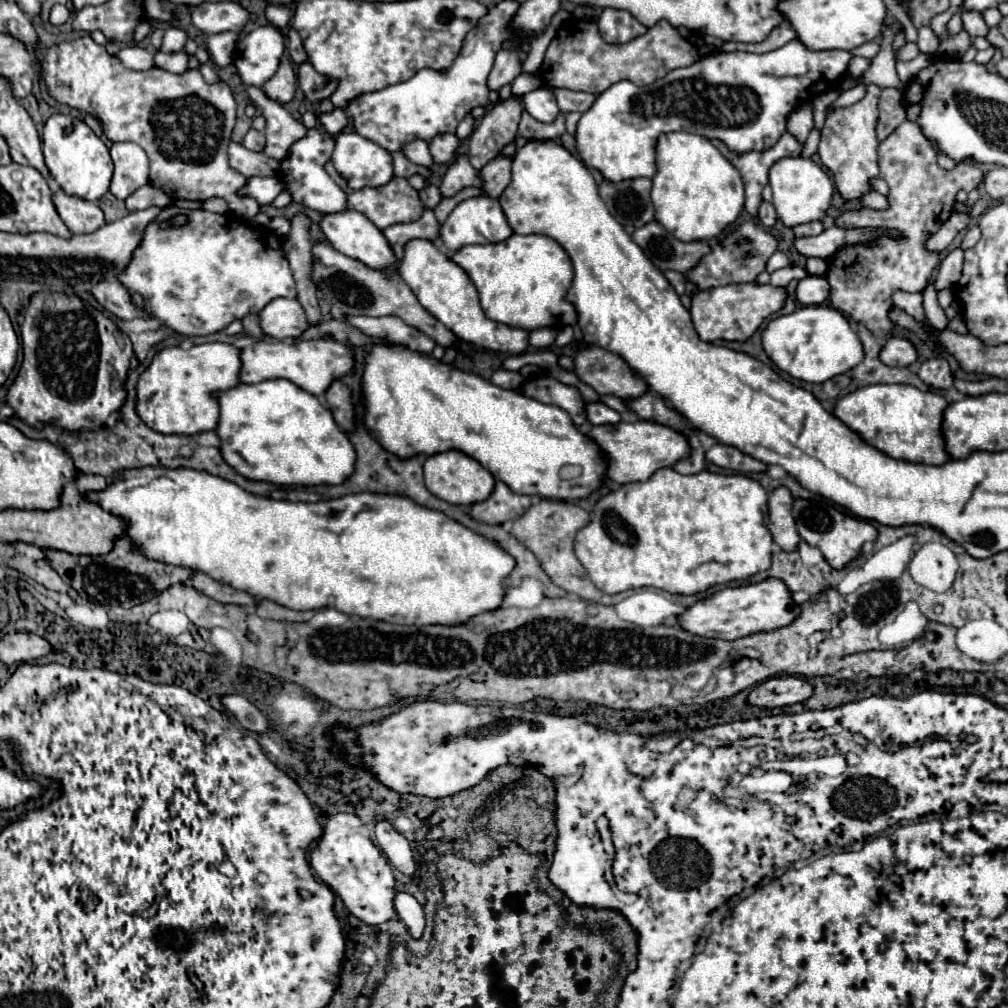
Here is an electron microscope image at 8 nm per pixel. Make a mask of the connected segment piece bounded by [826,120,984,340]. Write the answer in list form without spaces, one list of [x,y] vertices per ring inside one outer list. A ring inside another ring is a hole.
[[[904,122],[900,124],[884,142],[878,146],[878,168],[880,176],[886,180],[890,192],[888,192],[888,210],[872,210],[872,208],[860,208],[860,210],[846,210],[836,218],[836,226],[844,230],[854,230],[854,228],[886,228],[886,230],[896,230],[900,232],[898,238],[892,236],[880,236],[872,244],[854,244],[854,246],[844,246],[836,252],[836,258],[828,260],[828,272],[826,280],[830,284],[830,302],[832,308],[840,310],[842,314],[850,316],[852,320],[864,324],[876,340],[884,340],[886,334],[892,328],[890,320],[890,310],[894,308],[892,294],[896,290],[904,292],[922,292],[928,280],[932,278],[932,270],[938,266],[938,254],[930,252],[926,248],[926,240],[950,218],[954,204],[956,204],[956,194],[958,190],[972,190],[976,188],[984,174],[976,164],[972,162],[960,162],[954,170],[942,170],[936,162],[934,150],[928,144],[928,140],[922,136],[920,128],[914,122]]]

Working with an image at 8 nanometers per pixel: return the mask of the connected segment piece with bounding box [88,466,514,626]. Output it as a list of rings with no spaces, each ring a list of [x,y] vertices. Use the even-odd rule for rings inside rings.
[[[142,466],[132,470],[118,472],[118,478],[108,482],[108,486],[100,492],[88,492],[88,500],[96,502],[102,510],[108,510],[110,514],[116,514],[118,518],[124,518],[128,522],[126,536],[130,542],[136,542],[136,550],[140,554],[148,554],[148,558],[156,558],[158,562],[168,562],[174,566],[184,566],[188,570],[200,570],[208,574],[210,578],[216,578],[218,582],[230,584],[236,590],[244,590],[252,594],[254,598],[266,598],[280,606],[292,608],[292,610],[320,610],[320,608],[334,608],[350,616],[362,616],[362,618],[376,618],[384,622],[396,622],[396,624],[412,624],[412,626],[424,626],[424,624],[446,624],[454,626],[460,622],[466,622],[468,618],[496,610],[504,598],[502,582],[514,568],[514,558],[504,552],[496,542],[474,534],[466,526],[458,524],[456,520],[444,516],[442,512],[428,510],[424,506],[416,506],[410,498],[400,498],[394,494],[348,494],[336,500],[320,500],[316,504],[306,502],[288,502],[288,500],[272,500],[264,496],[248,494],[246,490],[240,490],[234,482],[228,482],[224,478],[216,478],[214,474],[208,474],[204,470],[192,470],[192,468],[162,468],[162,466]]]

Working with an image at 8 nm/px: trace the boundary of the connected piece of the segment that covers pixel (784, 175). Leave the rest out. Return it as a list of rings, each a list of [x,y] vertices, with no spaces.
[[[782,158],[770,168],[770,186],[774,192],[774,208],[784,226],[808,224],[814,220],[822,220],[832,202],[834,184],[830,176],[814,164],[810,158]]]

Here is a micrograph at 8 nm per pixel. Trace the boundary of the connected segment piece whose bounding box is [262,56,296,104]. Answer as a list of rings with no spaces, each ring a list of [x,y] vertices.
[[[284,56],[280,62],[278,72],[262,86],[264,94],[270,100],[276,100],[280,104],[286,104],[294,98],[294,90],[296,90],[296,74],[292,68],[292,62]]]

